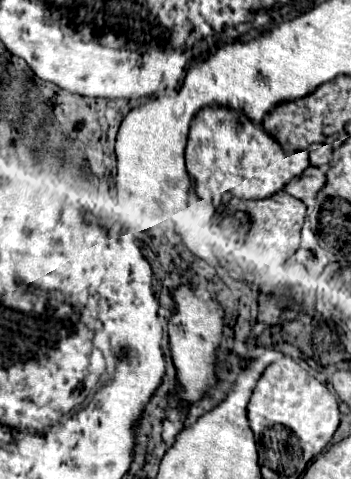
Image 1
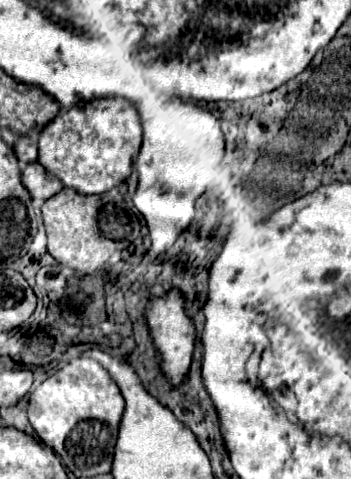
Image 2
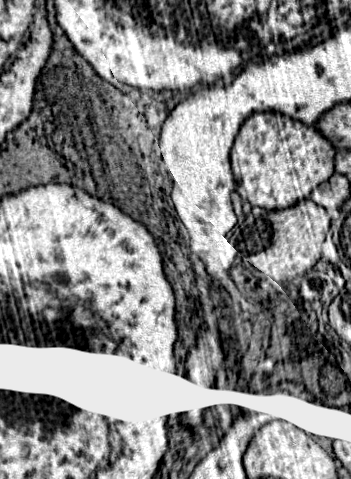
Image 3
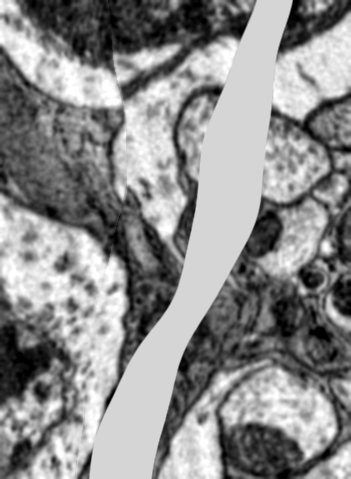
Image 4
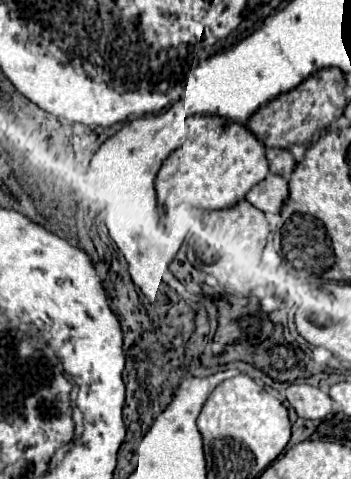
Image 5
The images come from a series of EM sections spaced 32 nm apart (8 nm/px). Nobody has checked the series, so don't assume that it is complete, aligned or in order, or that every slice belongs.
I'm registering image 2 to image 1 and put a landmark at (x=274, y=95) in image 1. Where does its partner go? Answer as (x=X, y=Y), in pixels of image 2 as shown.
(x=45, y=81)

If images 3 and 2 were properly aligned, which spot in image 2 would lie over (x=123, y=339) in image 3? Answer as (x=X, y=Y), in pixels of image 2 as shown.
(x=257, y=323)

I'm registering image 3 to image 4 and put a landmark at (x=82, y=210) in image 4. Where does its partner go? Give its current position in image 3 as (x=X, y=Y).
(x=144, y=206)

